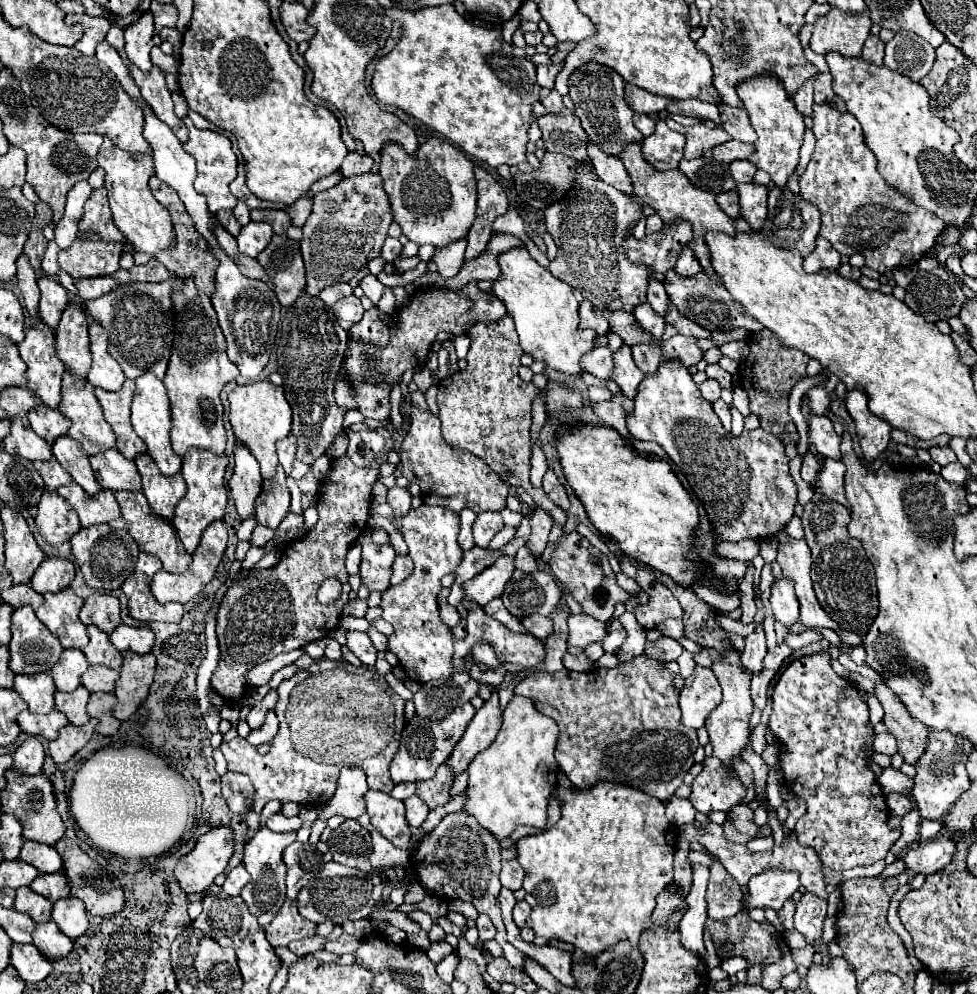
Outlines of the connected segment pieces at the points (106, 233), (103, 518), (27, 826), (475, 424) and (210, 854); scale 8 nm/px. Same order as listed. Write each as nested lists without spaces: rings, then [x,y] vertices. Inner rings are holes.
[[[95,189],[91,193],[91,197],[85,203],[85,213],[79,221],[79,233],[83,235],[87,241],[91,237],[97,237],[105,243],[109,241],[125,241],[123,233],[119,233],[119,229],[113,223],[111,217],[111,209],[109,209],[109,201],[107,201],[107,189]]]
[[[71,483],[67,487],[59,487],[57,493],[71,503],[83,527],[91,527],[97,523],[111,523],[121,517],[121,509],[113,497],[113,491],[109,489],[103,489],[101,493],[91,497],[77,483]]]
[[[9,769],[5,773],[5,777],[7,777],[7,787],[1,791],[3,813],[9,813],[9,815],[19,819],[19,823],[23,825],[23,837],[25,839],[39,841],[39,843],[53,847],[65,835],[65,825],[57,813],[55,793],[53,793],[53,785],[51,785],[49,777],[43,773],[21,775],[21,773],[15,773],[13,769]]]
[[[505,315],[499,321],[479,322],[471,326],[467,335],[471,340],[466,356],[467,369],[455,371],[437,383],[443,439],[453,447],[475,453],[501,477],[503,483],[527,489],[539,508],[549,511],[555,523],[565,525],[566,512],[547,495],[532,494],[533,487],[529,483],[529,459],[533,445],[529,429],[533,401],[539,397],[539,389],[533,381],[523,381],[519,377],[519,357],[523,355],[523,349],[512,318]]]
[[[213,827],[199,837],[195,849],[179,859],[175,877],[185,893],[201,893],[209,889],[219,873],[225,871],[233,855],[231,827]]]

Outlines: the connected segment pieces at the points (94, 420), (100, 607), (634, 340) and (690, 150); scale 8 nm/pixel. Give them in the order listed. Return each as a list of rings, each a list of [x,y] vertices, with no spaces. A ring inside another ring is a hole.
[[[65,371],[63,375],[63,399],[61,399],[61,405],[59,405],[59,411],[71,419],[71,427],[69,427],[69,437],[81,441],[83,449],[89,453],[89,455],[97,455],[97,453],[103,453],[105,449],[111,449],[115,447],[115,433],[111,429],[111,425],[105,421],[105,415],[103,415],[103,409],[101,405],[97,403],[95,395],[93,395],[93,387],[89,383],[83,383],[83,381],[75,381],[77,377],[73,377],[69,371]]]
[[[89,595],[85,605],[81,607],[79,619],[85,625],[97,625],[105,633],[113,633],[115,627],[121,623],[119,617],[119,599],[113,595]]]
[[[595,309],[597,313],[601,313],[607,321],[609,321],[609,327],[613,329],[613,333],[617,333],[625,345],[637,345],[637,343],[651,343],[655,341],[649,333],[645,333],[637,323],[635,323],[635,317],[633,313],[627,313],[627,311],[609,311],[609,309]]]
[[[667,117],[665,121],[667,121],[667,125],[669,125],[673,131],[681,131],[681,133],[687,137],[685,153],[683,153],[687,159],[701,157],[701,153],[703,153],[705,149],[711,149],[711,147],[715,147],[715,145],[725,143],[725,141],[731,139],[727,133],[723,133],[721,127],[713,127],[713,129],[709,129],[709,127],[703,125],[703,123],[697,123],[697,125],[685,127],[685,125],[675,123],[671,117]]]

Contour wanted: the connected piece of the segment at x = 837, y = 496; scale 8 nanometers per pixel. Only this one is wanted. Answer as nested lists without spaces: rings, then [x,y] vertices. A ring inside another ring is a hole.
[[[823,459],[823,469],[817,475],[815,491],[821,493],[827,499],[831,497],[831,501],[837,501],[841,505],[847,505],[843,477],[845,477],[845,465],[843,465],[843,461]]]

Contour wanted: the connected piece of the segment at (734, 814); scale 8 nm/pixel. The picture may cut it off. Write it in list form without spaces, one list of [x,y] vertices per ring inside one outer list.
[[[737,805],[733,811],[729,811],[729,819],[733,819],[733,825],[739,832],[753,838],[761,836],[761,828],[754,823],[753,811],[747,805]]]

